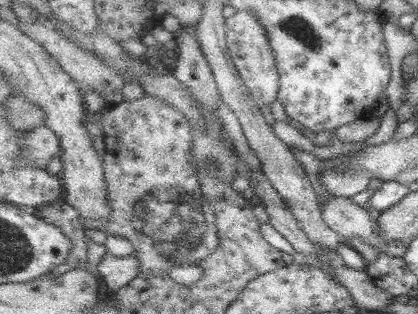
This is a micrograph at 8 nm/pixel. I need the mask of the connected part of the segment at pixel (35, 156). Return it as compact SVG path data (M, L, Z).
M45 124L27 131L22 143L24 159L36 163L38 167L48 166L61 150L58 135Z

